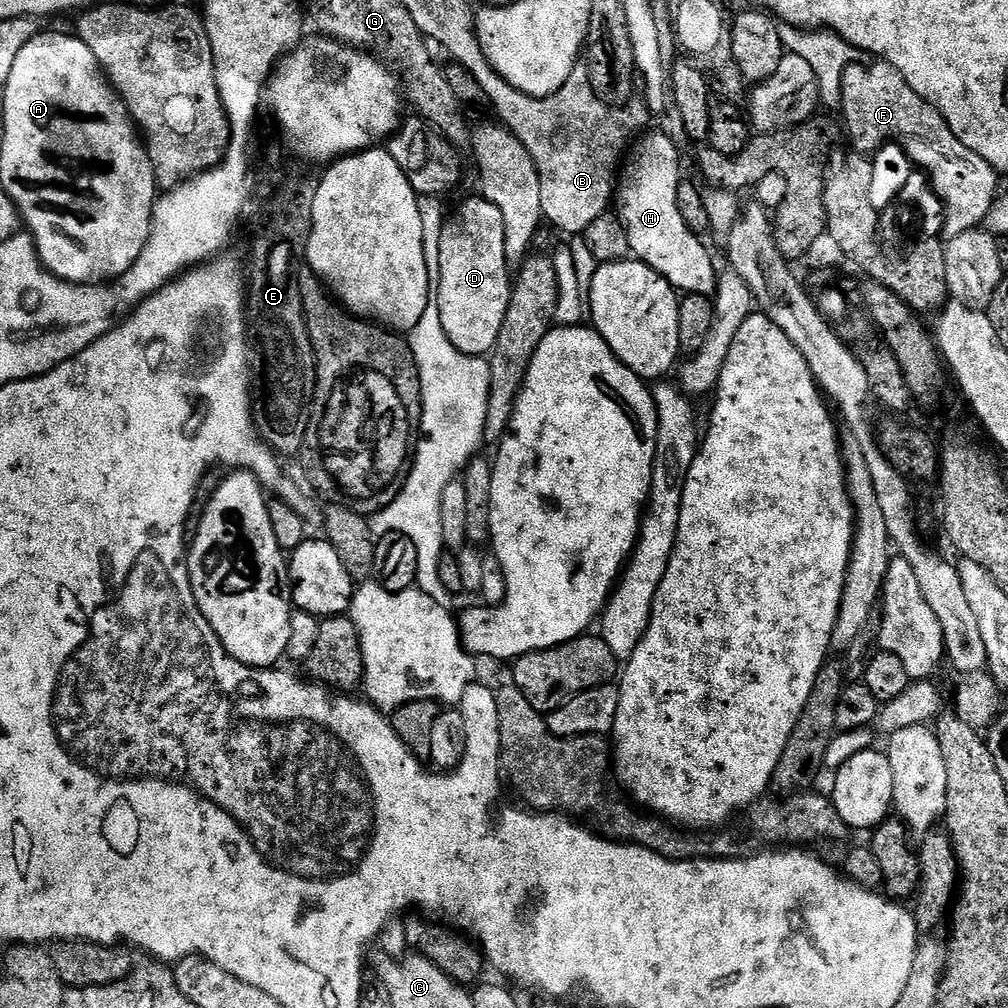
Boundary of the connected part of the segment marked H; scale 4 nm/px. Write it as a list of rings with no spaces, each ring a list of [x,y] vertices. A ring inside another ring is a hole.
[[[649,131],[641,135],[631,147],[621,169],[614,194],[616,215],[626,228],[630,240],[631,253],[641,263],[650,266],[660,276],[670,282],[679,293],[695,296],[713,297],[718,289],[718,268],[704,246],[705,241],[693,234],[685,226],[682,214],[678,211],[677,190],[682,179],[680,173],[679,145],[669,138],[666,132]]]

